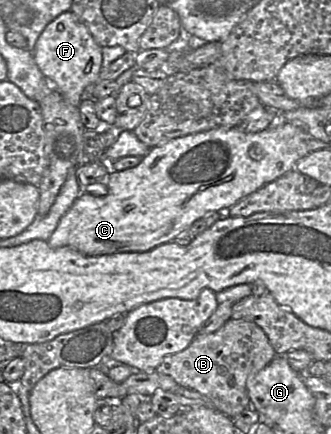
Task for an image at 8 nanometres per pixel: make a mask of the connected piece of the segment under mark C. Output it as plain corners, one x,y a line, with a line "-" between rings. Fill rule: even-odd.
278,114
277,117
279,118
277,118
273,126
257,133
246,133
241,131
238,127
217,128
175,138
161,146
151,148
137,166
123,171
110,171
105,179
105,187
107,187
105,196
94,196
87,193
81,193
71,208
61,218
55,231
46,242
51,248
72,247
87,256
101,256
125,252
147,252
162,244
174,242
175,238
180,233
189,228
198,219
210,212
217,212
220,216
224,212
228,212
229,208
240,200
295,169
296,163
309,153
307,141
311,137
309,137
301,127
281,120
280,114

